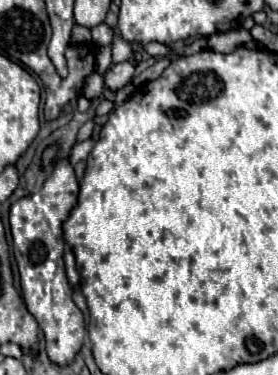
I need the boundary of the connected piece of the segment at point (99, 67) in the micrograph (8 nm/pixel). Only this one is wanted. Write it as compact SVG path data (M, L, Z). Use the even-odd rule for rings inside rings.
M101 46L96 55L96 71L103 74L112 63L112 52L110 46Z

